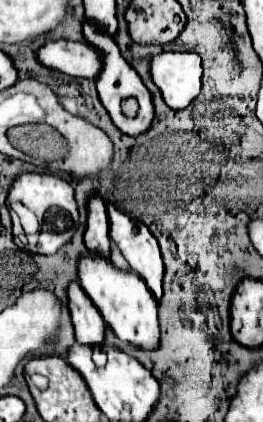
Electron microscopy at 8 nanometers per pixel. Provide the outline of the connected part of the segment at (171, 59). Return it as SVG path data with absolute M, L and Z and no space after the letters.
M192 51L158 53L150 61L150 75L170 109L186 109L202 89L200 55Z

